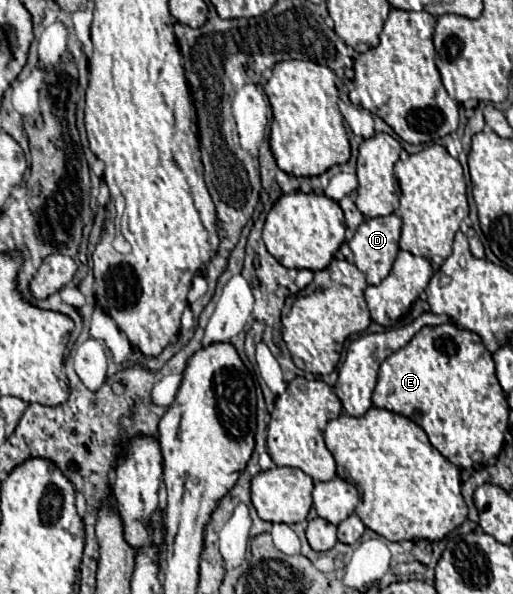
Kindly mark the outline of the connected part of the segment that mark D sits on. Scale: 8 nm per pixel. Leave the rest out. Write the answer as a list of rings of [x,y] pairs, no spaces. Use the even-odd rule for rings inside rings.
[[[395,213],[365,219],[357,227],[349,247],[355,255],[357,269],[365,275],[369,285],[377,285],[389,275],[399,251],[399,233],[401,219]]]

